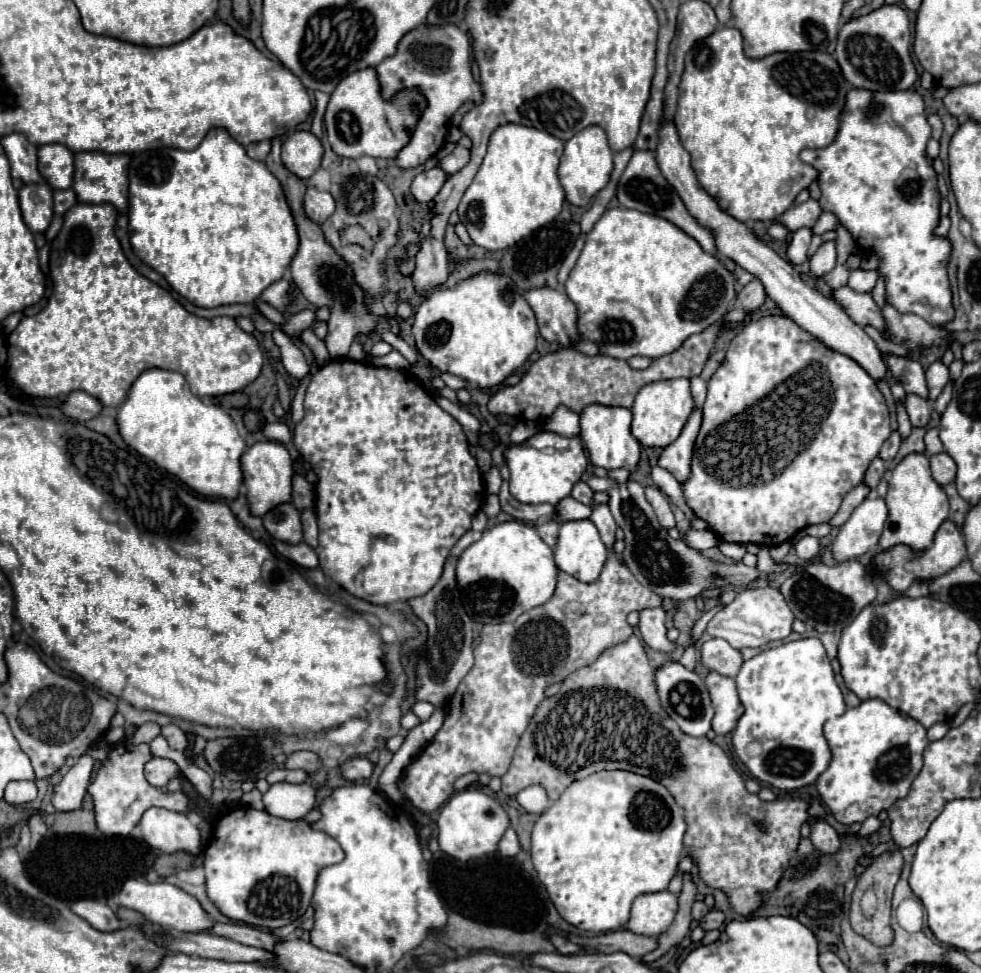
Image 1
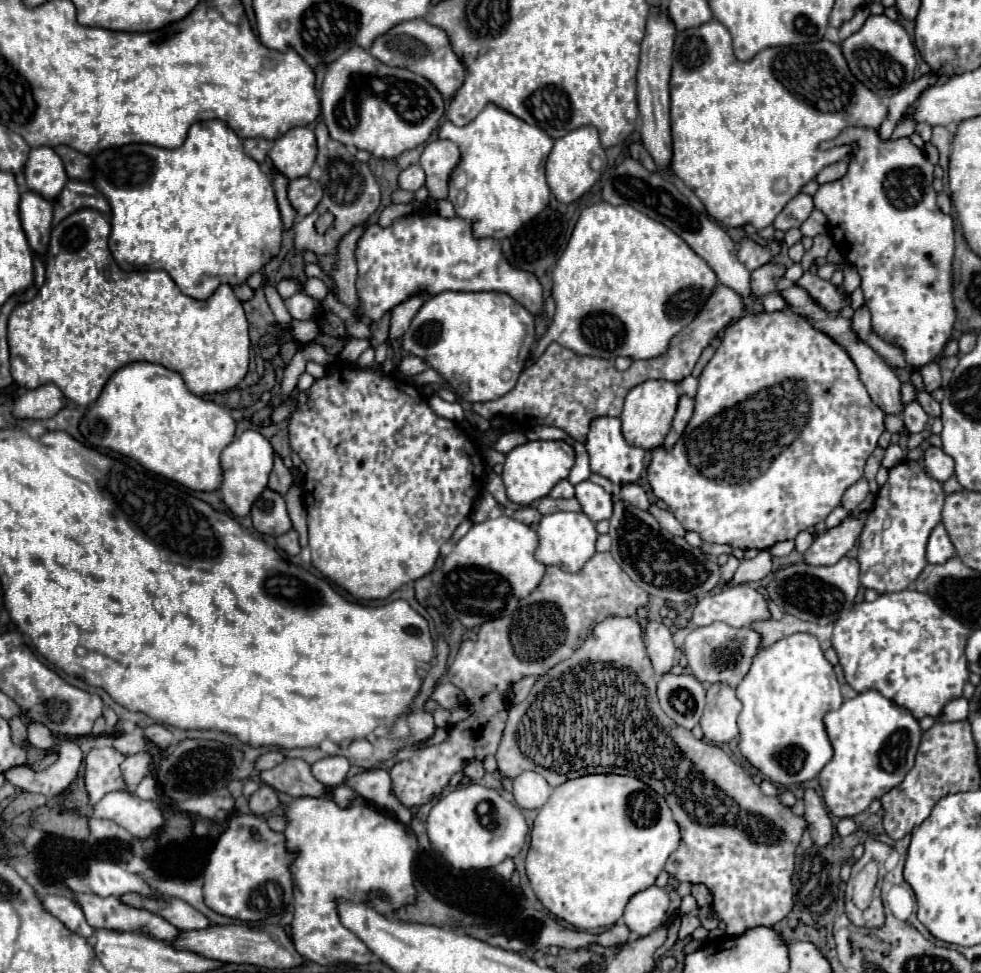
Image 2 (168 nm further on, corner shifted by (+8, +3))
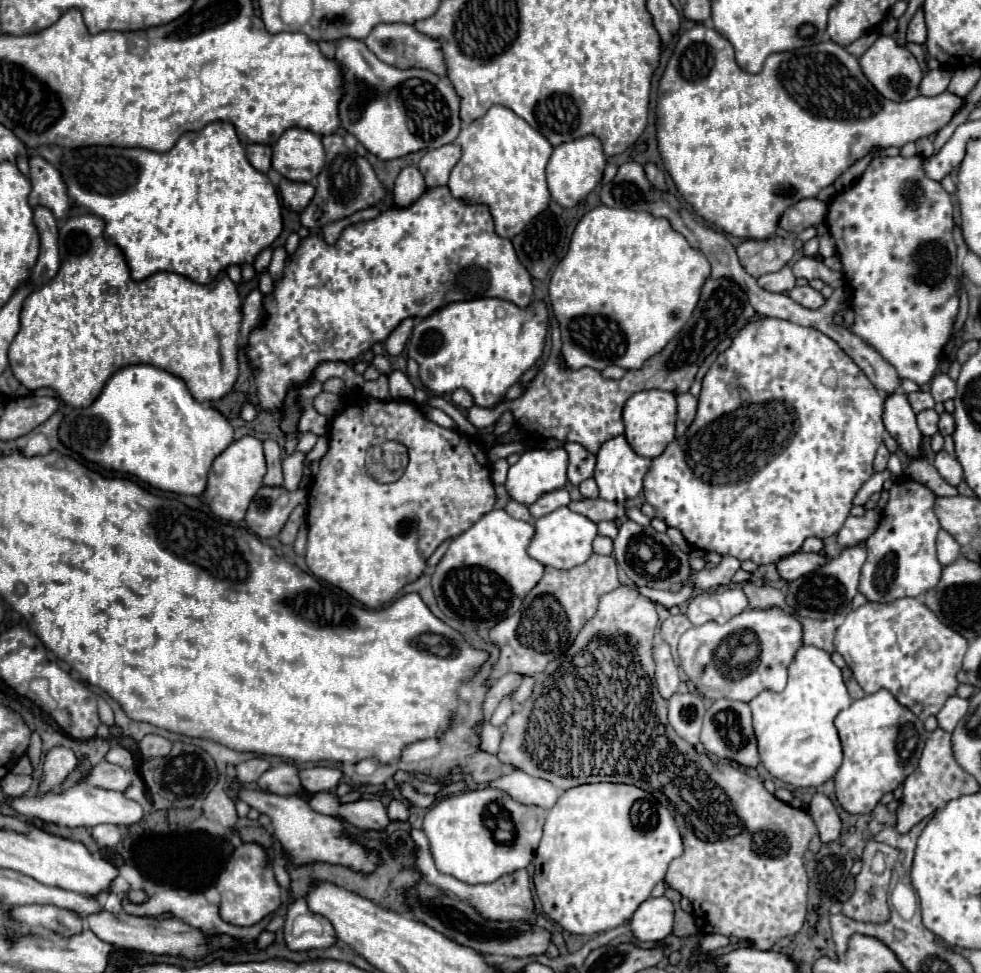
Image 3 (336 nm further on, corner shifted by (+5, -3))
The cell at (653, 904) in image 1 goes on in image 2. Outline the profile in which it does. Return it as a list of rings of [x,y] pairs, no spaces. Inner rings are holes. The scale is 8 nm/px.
[[[653,885],[645,891],[635,893],[629,899],[623,921],[635,937],[645,937],[663,923],[667,911],[669,911],[667,891]]]

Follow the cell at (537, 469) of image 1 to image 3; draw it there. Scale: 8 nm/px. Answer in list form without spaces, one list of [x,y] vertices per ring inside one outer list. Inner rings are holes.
[[[530,449],[510,467],[504,487],[514,501],[532,505],[540,495],[566,485],[566,467],[568,453],[564,449]]]

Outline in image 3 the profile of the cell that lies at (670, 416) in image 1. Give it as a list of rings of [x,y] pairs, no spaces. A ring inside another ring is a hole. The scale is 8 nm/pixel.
[[[650,389],[650,391],[640,391],[634,393],[626,405],[624,405],[624,413],[622,413],[622,421],[626,427],[624,437],[628,439],[630,447],[648,459],[654,459],[658,455],[664,453],[664,449],[668,447],[668,443],[674,441],[674,423],[676,423],[676,397],[668,391],[660,391],[660,389]]]

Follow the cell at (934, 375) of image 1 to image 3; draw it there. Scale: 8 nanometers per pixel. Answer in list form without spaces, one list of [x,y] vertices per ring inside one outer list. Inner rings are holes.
[[[940,373],[940,375],[936,375],[932,379],[930,393],[932,393],[934,401],[942,401],[944,403],[944,401],[956,397],[956,383],[946,373]]]

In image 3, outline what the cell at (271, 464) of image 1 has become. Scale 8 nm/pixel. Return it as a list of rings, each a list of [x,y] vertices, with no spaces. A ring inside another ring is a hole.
[[[242,437],[234,441],[228,449],[224,449],[212,463],[208,473],[208,485],[206,491],[200,495],[200,499],[214,511],[216,517],[226,521],[242,521],[246,515],[246,509],[254,497],[254,493],[262,487],[262,477],[266,473],[266,461],[262,453],[262,441],[256,437]],[[214,497],[214,507],[212,507]]]

